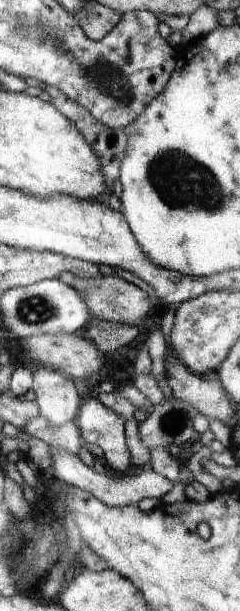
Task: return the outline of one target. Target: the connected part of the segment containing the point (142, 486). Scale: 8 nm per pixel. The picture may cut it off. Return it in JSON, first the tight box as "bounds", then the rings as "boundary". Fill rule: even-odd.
{"bounds":[51,448,174,507],"boundary":[[[51,448],[51,456],[53,463],[53,477],[68,483],[74,489],[80,489],[84,493],[93,495],[96,499],[101,500],[107,506],[126,507],[129,505],[137,505],[144,497],[156,497],[161,499],[174,487],[174,484],[166,479],[163,475],[156,473],[154,470],[144,471],[134,468],[130,473],[114,473],[108,472],[99,474],[88,467],[76,453],[70,453],[66,450]]]}

